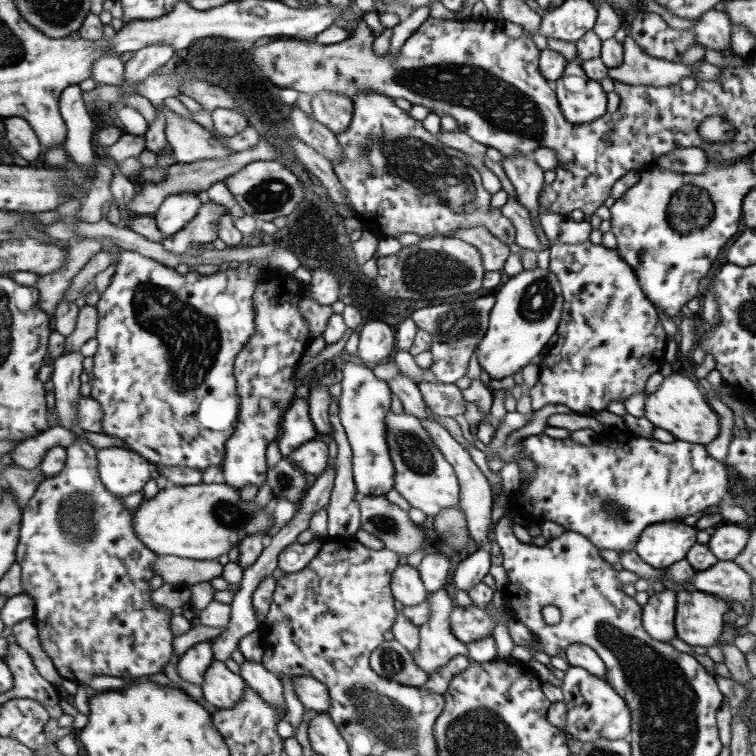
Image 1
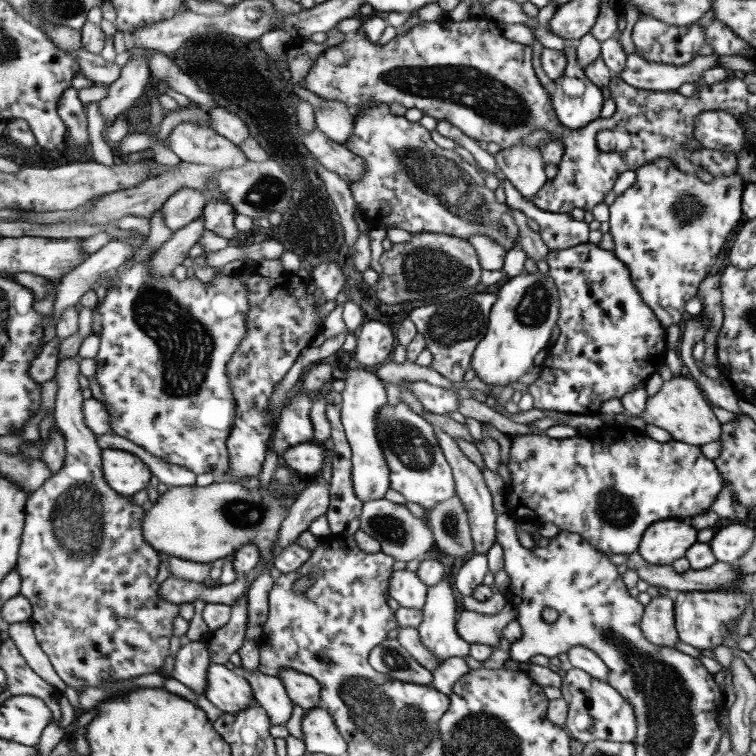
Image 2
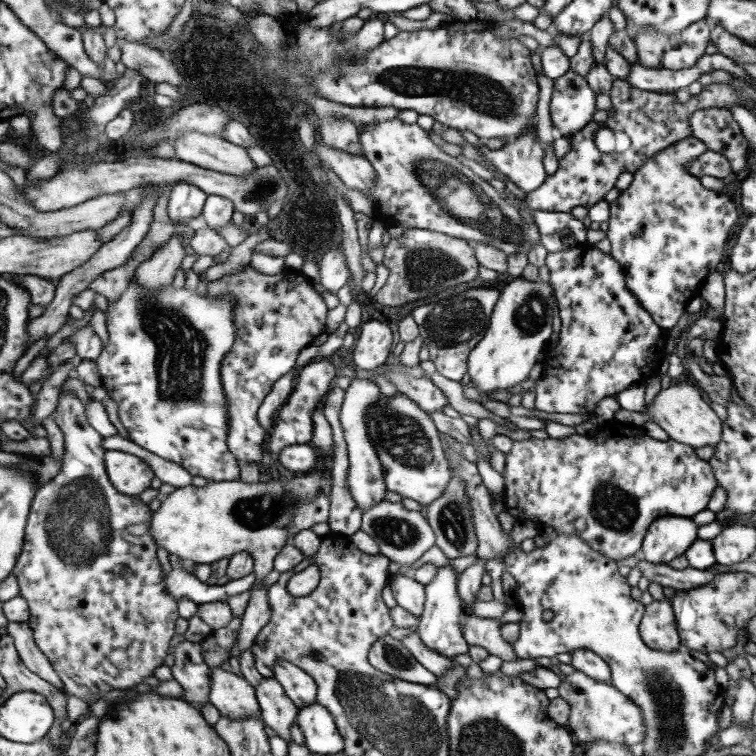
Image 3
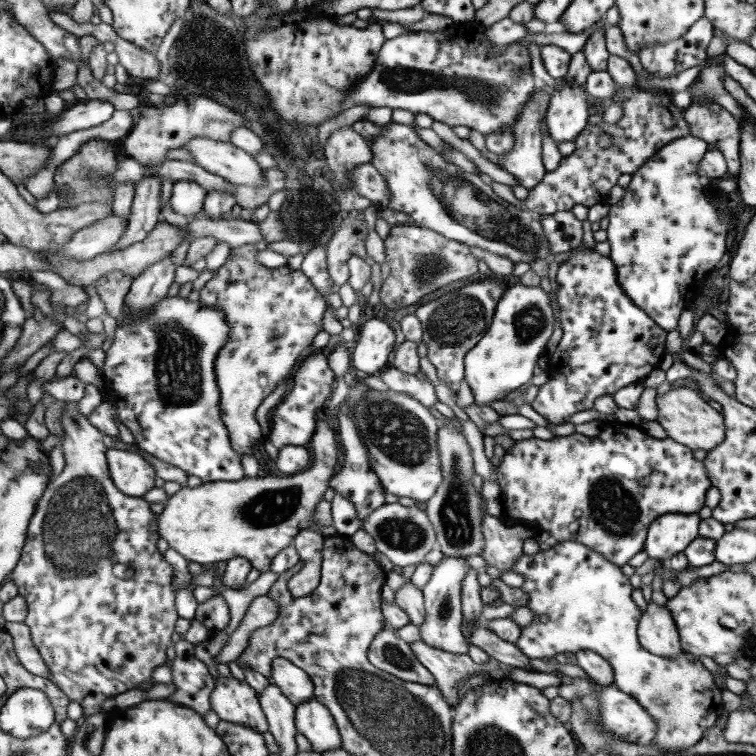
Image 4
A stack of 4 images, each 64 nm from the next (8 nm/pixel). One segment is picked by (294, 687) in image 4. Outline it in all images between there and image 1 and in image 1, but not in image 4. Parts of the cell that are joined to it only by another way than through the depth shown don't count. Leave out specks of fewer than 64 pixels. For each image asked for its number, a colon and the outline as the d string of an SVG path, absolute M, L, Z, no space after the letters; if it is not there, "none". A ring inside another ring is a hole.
1: M291 676L291 680L295 686L295 694L305 710L313 710L313 714L323 714L331 710L331 694L327 684L309 676Z
2: M283 670L281 678L283 678L283 684L287 686L287 692L293 698L293 702L297 706L301 706L305 712L321 706L323 686L317 678L305 674L305 672L299 672L299 670Z
3: M279 660L275 666L275 678L285 686L287 694L299 708L307 708L319 700L317 680L293 662Z

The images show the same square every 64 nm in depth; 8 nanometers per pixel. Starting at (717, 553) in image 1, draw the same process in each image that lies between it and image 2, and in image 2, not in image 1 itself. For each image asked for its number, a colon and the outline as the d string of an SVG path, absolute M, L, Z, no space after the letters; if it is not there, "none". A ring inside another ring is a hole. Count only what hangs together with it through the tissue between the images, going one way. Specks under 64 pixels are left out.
2: M733 522L715 530L713 538L709 540L709 550L717 562L731 566L747 554L753 544L753 536L755 530Z

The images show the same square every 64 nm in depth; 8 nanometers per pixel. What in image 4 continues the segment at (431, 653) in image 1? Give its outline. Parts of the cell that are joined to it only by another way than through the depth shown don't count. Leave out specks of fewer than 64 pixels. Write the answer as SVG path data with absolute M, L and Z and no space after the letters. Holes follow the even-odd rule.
M443 556L431 570L429 582L421 588L423 594L423 604L425 604L425 620L419 626L419 636L421 642L437 648L441 652L451 652L451 654L467 654L469 644L463 632L463 614L461 614L461 584L463 578L467 576L469 566L465 558L447 558Z

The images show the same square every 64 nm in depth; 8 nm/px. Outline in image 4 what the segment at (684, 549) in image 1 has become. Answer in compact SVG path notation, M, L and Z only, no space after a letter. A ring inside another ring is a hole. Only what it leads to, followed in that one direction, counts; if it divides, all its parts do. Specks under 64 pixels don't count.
M665 514L647 528L643 552L651 560L671 560L699 538L699 514Z

